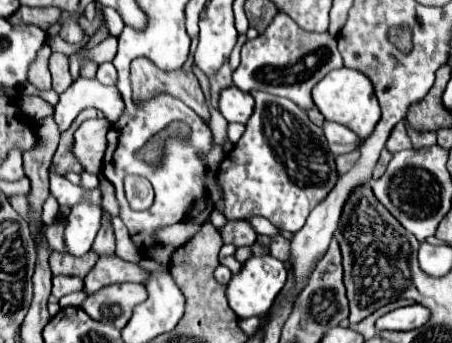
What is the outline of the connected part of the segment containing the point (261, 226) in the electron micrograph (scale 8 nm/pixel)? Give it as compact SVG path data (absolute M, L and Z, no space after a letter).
M251 218L249 222L251 222L251 226L253 226L259 234L267 234L267 236L277 236L277 234L279 234L279 230L277 230L275 226L271 226L269 220L265 220L265 218Z

